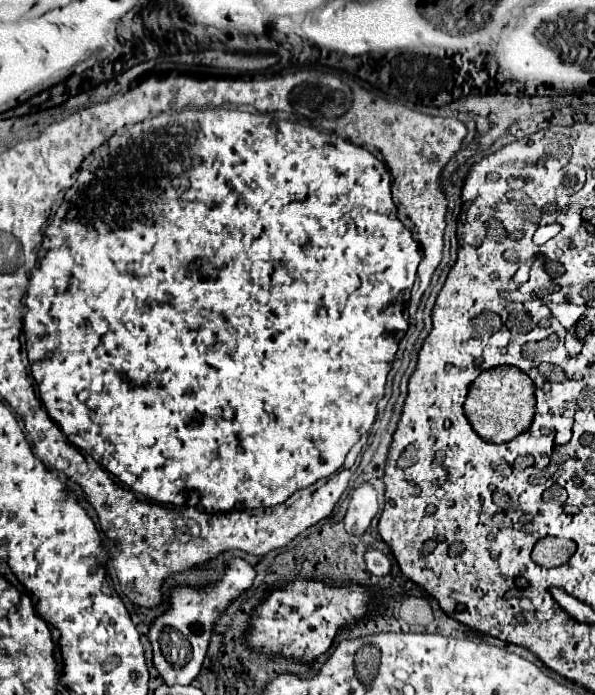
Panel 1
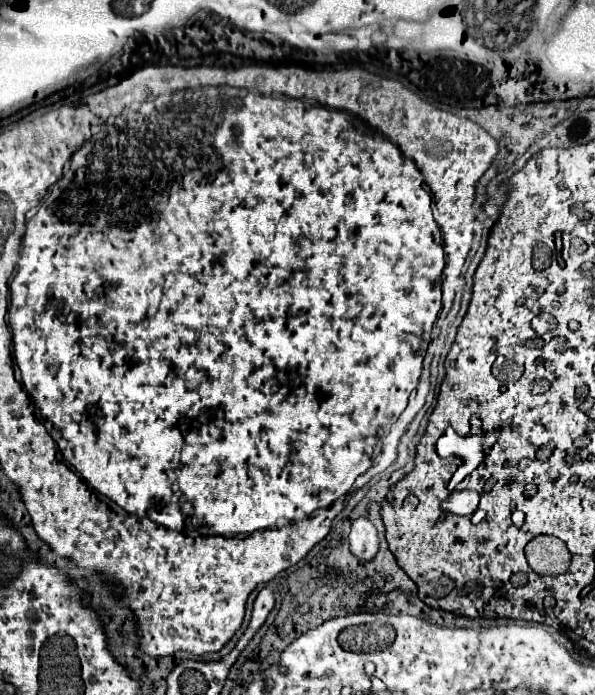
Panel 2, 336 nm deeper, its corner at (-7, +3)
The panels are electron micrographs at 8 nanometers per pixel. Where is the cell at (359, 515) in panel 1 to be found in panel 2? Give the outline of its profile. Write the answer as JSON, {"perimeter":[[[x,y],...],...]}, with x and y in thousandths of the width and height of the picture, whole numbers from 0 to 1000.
{"perimeter":[[[598,745],[588,763],[588,791],[605,806],[625,806],[635,794],[632,760],[618,745]]]}

